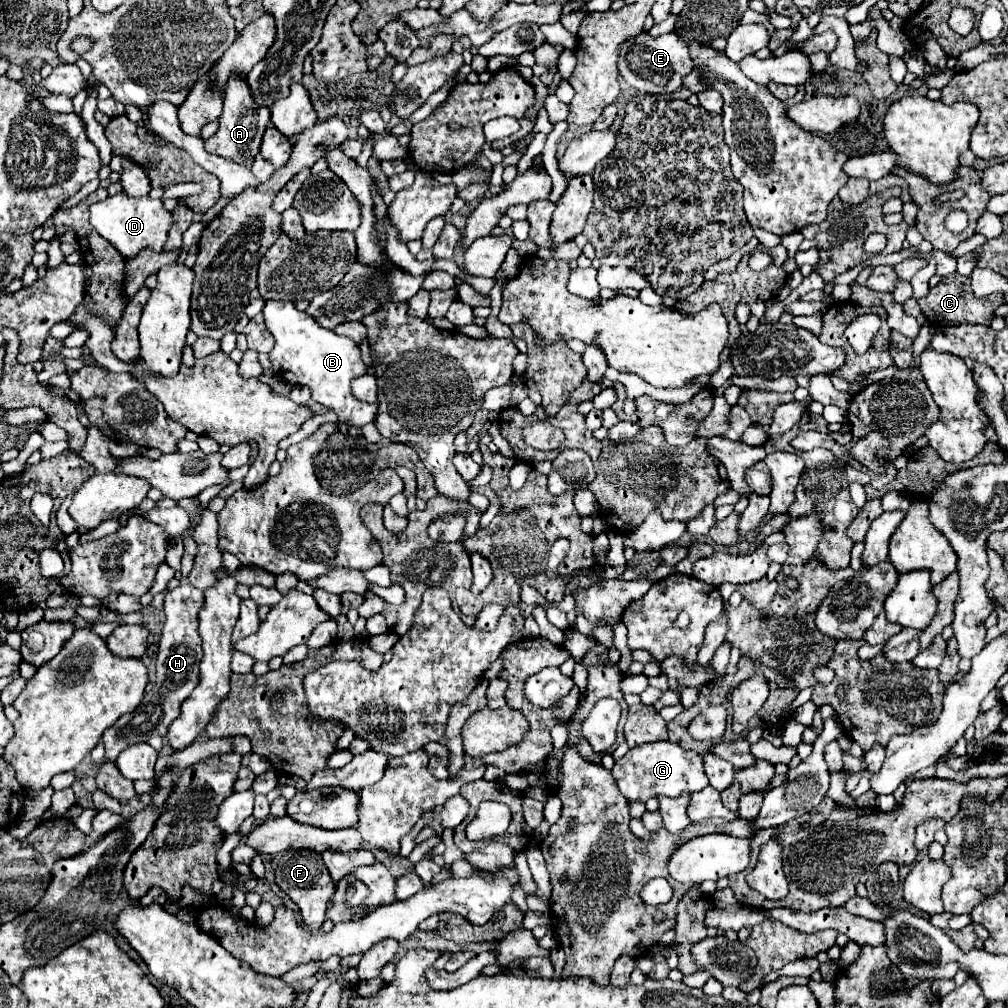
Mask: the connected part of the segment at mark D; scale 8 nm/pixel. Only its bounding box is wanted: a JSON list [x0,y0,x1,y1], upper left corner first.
[91,192,173,258]

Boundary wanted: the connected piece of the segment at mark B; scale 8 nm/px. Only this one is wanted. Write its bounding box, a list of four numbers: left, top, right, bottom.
[263,300,377,426]

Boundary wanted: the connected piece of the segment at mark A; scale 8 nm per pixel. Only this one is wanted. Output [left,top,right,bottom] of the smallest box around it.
[205,74,271,166]

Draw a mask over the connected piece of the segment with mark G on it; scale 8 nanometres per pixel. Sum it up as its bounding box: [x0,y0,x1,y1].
[613,740,709,802]

